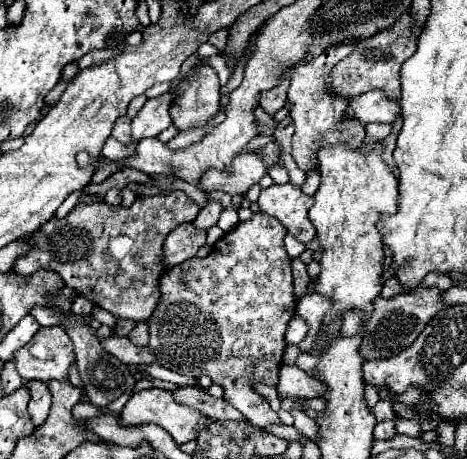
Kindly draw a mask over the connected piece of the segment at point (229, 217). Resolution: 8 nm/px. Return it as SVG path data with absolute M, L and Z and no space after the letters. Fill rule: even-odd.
M229 206L229 208L223 208L221 218L219 218L217 226L219 226L219 228L223 228L225 232L229 232L237 222L239 222L239 220L237 220L237 212L235 212L235 208L233 208L233 206Z

